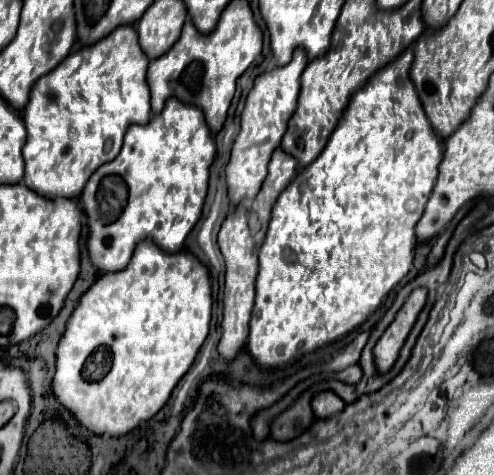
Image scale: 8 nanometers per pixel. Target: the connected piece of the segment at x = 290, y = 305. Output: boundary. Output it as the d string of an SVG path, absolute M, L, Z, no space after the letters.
M407 48L405 54L401 54L397 60L387 64L383 70L379 70L349 102L347 110L344 110L335 132L331 134L325 150L319 154L315 162L311 162L279 196L279 200L273 206L269 230L265 234L265 240L259 250L259 272L257 272L257 284L255 284L255 306L251 316L251 332L247 342L247 352L253 356L253 360L263 368L279 368L289 364L295 358L301 358L307 352L313 352L329 342L335 342L337 338L347 336L351 330L359 328L383 302L383 298L393 290L393 286L409 272L413 264L413 250L409 250L409 242L415 240L415 224L423 216L425 204L429 200L429 194L433 190L435 178L437 178L437 166L443 156L443 142L435 136L423 108L419 102L419 96L415 92L415 86L409 78L409 68L413 62L413 50Z

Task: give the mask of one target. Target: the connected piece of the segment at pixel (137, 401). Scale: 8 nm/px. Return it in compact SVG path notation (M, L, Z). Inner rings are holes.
M143 240L125 270L97 278L81 296L55 350L53 394L95 436L125 436L165 406L207 338L209 320L207 268L189 252L167 254Z

